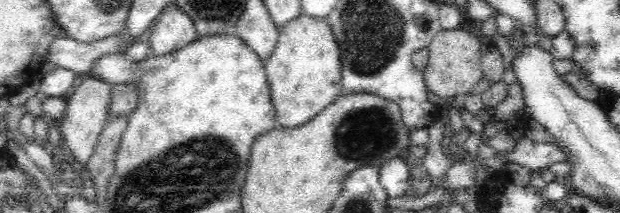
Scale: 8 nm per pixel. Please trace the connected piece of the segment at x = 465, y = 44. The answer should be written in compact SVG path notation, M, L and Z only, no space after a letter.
M451 29L441 31L429 49L429 65L423 71L425 85L431 93L435 93L441 101L443 99L455 99L455 95L469 95L477 89L479 81L483 79L483 67L481 67L481 45L475 35L463 29Z

